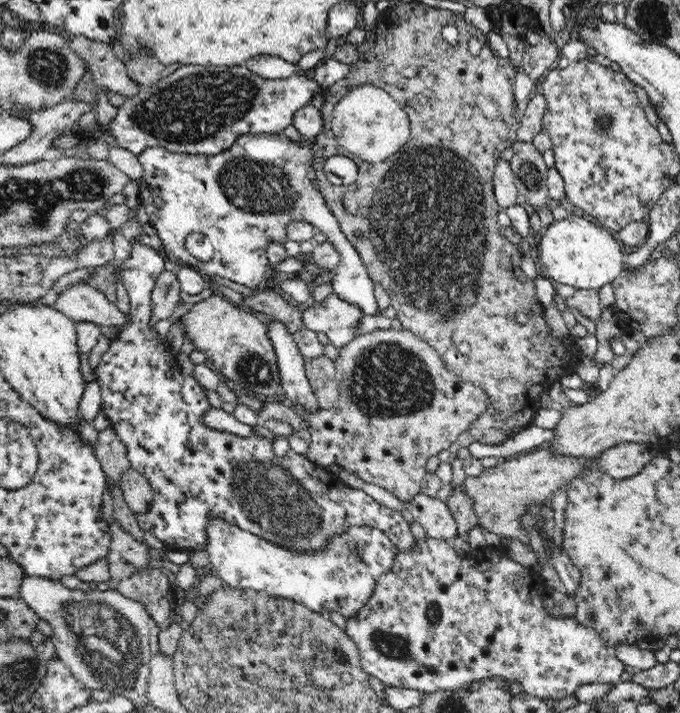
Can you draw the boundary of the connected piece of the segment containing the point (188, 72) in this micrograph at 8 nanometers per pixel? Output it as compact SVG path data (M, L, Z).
M182 66L177 68L170 74L170 76L164 76L162 80L158 80L154 86L142 86L139 91L127 97L126 102L120 106L115 112L114 119L109 124L109 130L116 138L117 146L124 148L132 152L138 157L144 150L151 147L162 147L172 153L194 154L194 155L216 155L226 150L229 150L237 141L238 138L244 134L281 134L283 135L290 125L293 124L294 113L303 106L309 104L310 99L316 94L322 92L322 89L315 80L304 75L298 75L297 73L288 76L288 78L278 78L278 80L266 80L257 74L254 74L246 66Z

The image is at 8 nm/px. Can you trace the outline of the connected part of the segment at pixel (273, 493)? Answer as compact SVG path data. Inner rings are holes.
M131 211L129 220L120 230L131 243L129 261L124 262L121 272L122 283L130 296L129 321L118 328L108 350L101 356L98 366L94 368L94 381L100 385L102 410L122 444L126 445L131 468L148 479L154 493L152 508L144 514L135 514L140 528L152 532L166 547L206 550L206 524L210 518L221 518L228 524L286 549L309 553L321 551L328 539L343 533L349 526L369 526L384 532L399 550L412 550L416 546L416 538L410 531L410 523L400 511L376 502L363 490L348 486L328 468L312 462L307 455L290 451L277 459L269 436L242 437L211 430L202 423L202 414L211 408L206 398L206 389L198 384L193 374L182 372L166 339L158 337L156 329L150 327L152 290L158 275L166 269L167 264L162 251L138 241L138 236L143 231L136 218L137 212Z

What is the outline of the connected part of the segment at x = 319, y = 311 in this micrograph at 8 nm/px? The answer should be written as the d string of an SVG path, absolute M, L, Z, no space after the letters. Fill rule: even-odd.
M333 292L321 303L311 302L302 306L301 315L306 328L314 332L324 332L330 344L340 349L356 338L357 324L365 314Z

